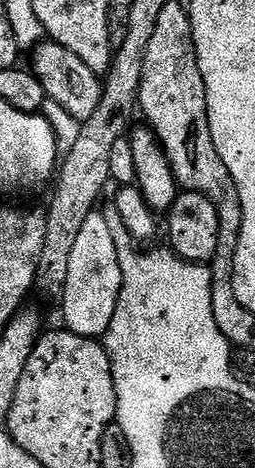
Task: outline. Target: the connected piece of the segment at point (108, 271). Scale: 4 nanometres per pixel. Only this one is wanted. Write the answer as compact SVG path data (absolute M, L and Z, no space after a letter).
M92 212L80 227L79 237L71 252L65 287L62 289L60 304L65 328L81 337L103 338L116 313L122 286L123 272L120 271L119 251L113 242L108 221L103 212Z

